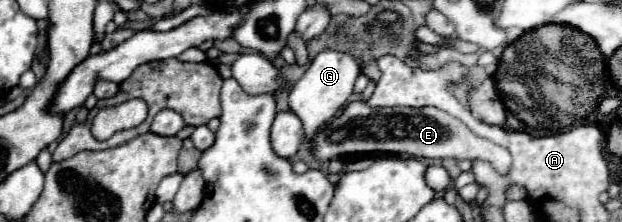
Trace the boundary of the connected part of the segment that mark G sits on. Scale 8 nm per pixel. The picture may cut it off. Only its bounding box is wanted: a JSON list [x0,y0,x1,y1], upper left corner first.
[288,49,362,139]

